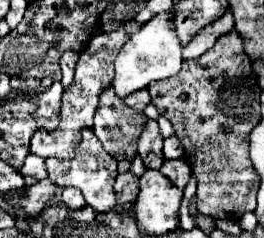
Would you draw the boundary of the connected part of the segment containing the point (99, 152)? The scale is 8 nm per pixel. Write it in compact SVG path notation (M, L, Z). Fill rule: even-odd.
M92 129L82 131L82 143L80 143L78 153L76 153L76 157L72 161L70 159L46 159L46 167L48 167L50 179L58 187L76 187L76 189L80 189L84 199L86 199L86 203L94 211L106 213L106 211L116 207L116 193L112 189L114 173L116 173L116 159L110 157L104 151L102 143L98 143L98 137L92 133Z

